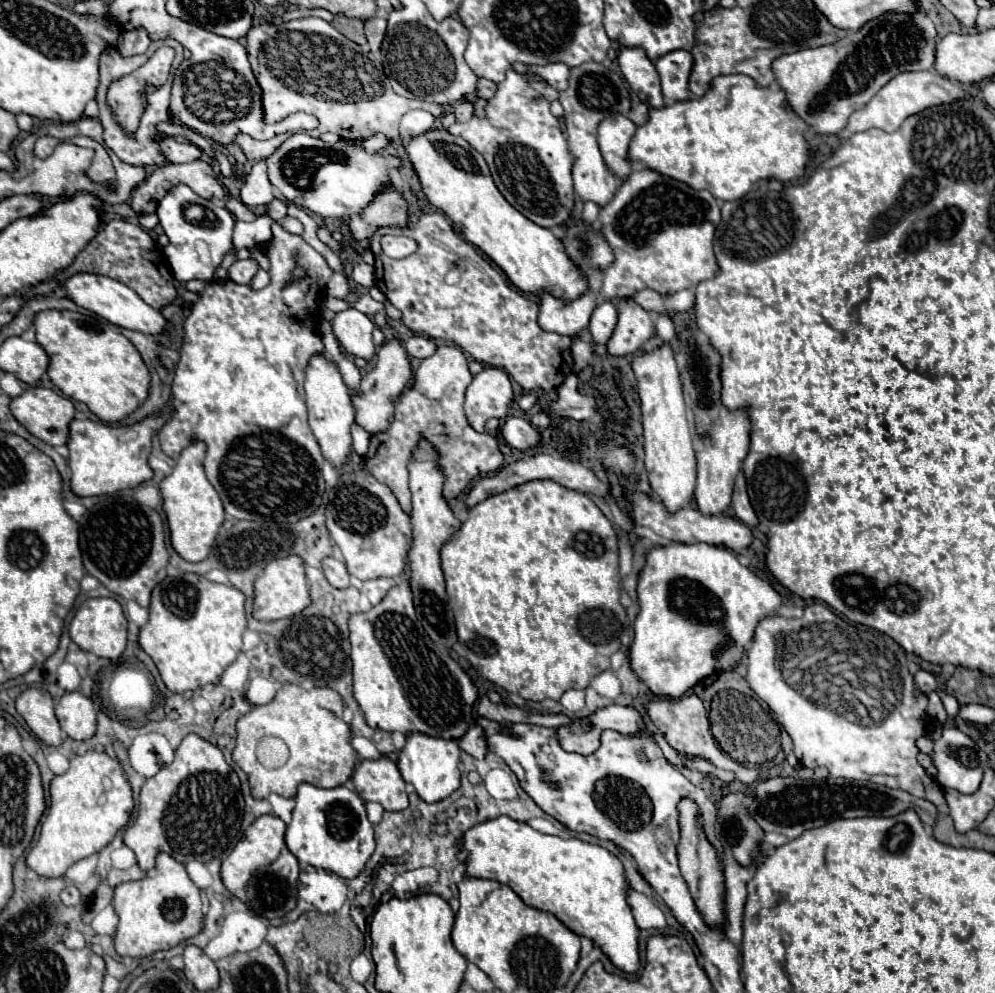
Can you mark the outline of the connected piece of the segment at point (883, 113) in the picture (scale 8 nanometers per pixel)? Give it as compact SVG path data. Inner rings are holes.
M900 72L900 76L894 76L888 84L884 84L884 88L880 88L880 92L864 108L858 108L850 116L848 126L838 134L838 138L848 140L852 134L864 132L868 128L882 128L886 132L894 132L908 116L918 114L930 106L954 102L958 98L964 98L964 90L936 72Z

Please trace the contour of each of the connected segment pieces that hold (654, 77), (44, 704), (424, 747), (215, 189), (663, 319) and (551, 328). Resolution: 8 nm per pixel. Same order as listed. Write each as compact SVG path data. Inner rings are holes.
M622 48L618 54L620 70L630 84L632 92L646 104L654 108L664 106L664 96L660 92L660 78L654 64L640 48Z
M28 688L16 698L16 710L30 730L48 746L62 744L62 730L54 714L54 700L44 688Z
M410 734L406 738L404 750L398 754L398 768L402 778L416 788L416 794L428 802L440 802L448 798L458 786L460 786L460 748L456 740L442 740L442 738L430 738L424 734Z
M198 158L198 160L194 160L194 162L188 162L188 164L164 164L164 166L158 166L148 180L144 180L142 184L138 184L138 186L132 190L132 194L130 194L130 206L132 206L132 210L134 210L136 214L152 214L152 212L156 212L158 202L166 196L166 192L168 192L170 188L174 188L174 186L178 186L178 184L190 186L198 196L204 196L206 200L212 200L212 198L222 200L222 198L226 196L222 184L220 184L220 180L214 176L210 164Z
M660 314L656 336L650 340L650 346L656 348L656 346L668 342L670 338L674 338L674 322L672 322L672 318L668 314Z
M544 292L540 296L538 324L546 332L556 332L562 336L580 336L580 332L588 328L588 320L594 306L596 304L590 292L568 304Z

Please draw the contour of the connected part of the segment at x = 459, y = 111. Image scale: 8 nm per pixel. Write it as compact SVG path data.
M458 102L456 106L454 106L454 116L456 116L456 122L466 122L466 120L470 120L472 118L472 108L474 108L474 104L472 102Z

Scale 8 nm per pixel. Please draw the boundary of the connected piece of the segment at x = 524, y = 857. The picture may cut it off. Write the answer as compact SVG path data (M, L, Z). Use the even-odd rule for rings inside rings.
M500 816L496 820L488 820L484 824L470 828L462 838L462 850L468 852L466 876L490 878L510 886L528 906L554 914L568 930L572 930L578 936L590 938L594 946L598 946L618 970L626 974L636 974L640 970L638 926L626 902L630 882L624 874L622 862L614 854L610 854L602 846L588 844L578 838L562 840L558 836L540 834L532 826L516 822L508 816Z

